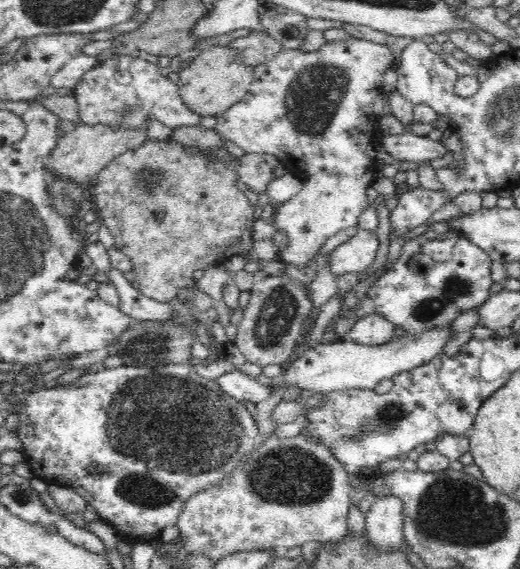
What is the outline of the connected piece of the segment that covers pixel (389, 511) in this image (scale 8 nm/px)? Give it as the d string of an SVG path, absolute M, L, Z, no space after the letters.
M375 497L365 515L365 523L370 544L377 551L385 553L403 547L403 502L399 497Z

